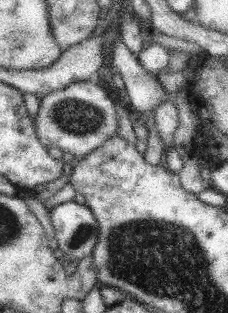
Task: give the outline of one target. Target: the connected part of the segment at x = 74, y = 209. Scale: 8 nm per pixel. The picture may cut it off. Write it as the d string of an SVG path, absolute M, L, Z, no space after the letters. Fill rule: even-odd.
M74 200L57 204L50 210L50 216L59 249L65 256L78 260L93 254L99 227L87 204L78 204Z

